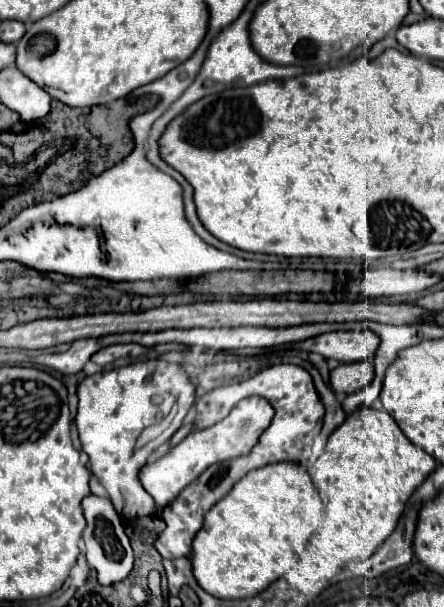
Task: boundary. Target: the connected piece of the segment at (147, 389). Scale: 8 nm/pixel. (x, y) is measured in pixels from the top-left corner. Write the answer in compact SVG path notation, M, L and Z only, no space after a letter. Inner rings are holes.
M164 359L134 363L112 371L100 371L86 377L78 385L78 399L80 403L76 427L82 449L90 457L90 471L108 491L108 497L114 503L116 511L124 519L154 515L154 499L140 483L140 469L146 465L150 449L142 449L142 453L136 453L134 447L140 433L146 427L160 423L170 413L174 403L178 405L178 413L162 439L166 441L180 427L180 421L194 405L194 385L190 383L188 373L182 369L180 363L168 363Z

